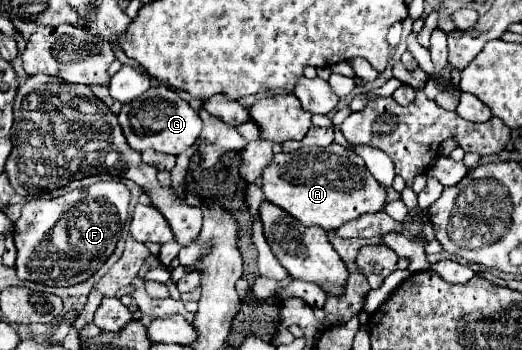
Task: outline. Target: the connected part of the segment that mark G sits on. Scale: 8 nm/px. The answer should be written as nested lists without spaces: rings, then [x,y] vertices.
[[[164,85],[150,87],[146,93],[136,97],[136,101],[122,105],[122,111],[118,113],[118,121],[122,125],[128,145],[132,149],[136,149],[136,151],[154,149],[154,151],[170,153],[170,155],[178,155],[178,153],[190,149],[202,129],[200,115],[186,101],[182,101],[172,89],[168,89]]]

